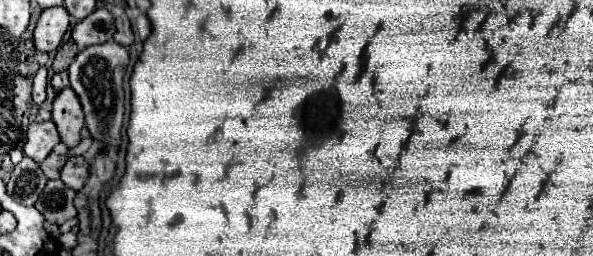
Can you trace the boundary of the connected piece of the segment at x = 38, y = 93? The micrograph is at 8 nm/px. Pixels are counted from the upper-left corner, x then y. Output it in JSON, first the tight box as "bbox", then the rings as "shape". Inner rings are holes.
{"bbox":[32,68,46,104],"shape":[[[40,68],[34,76],[32,100],[34,100],[34,104],[42,104],[46,100],[46,68]]]}

